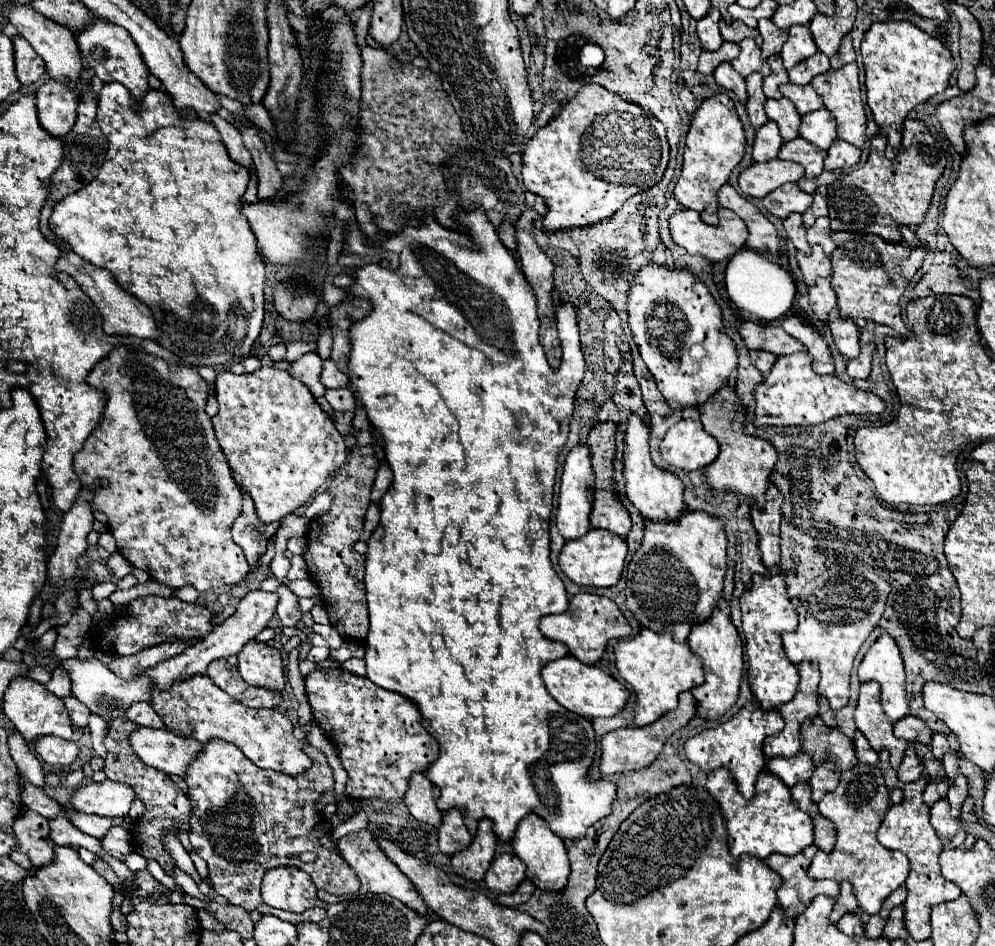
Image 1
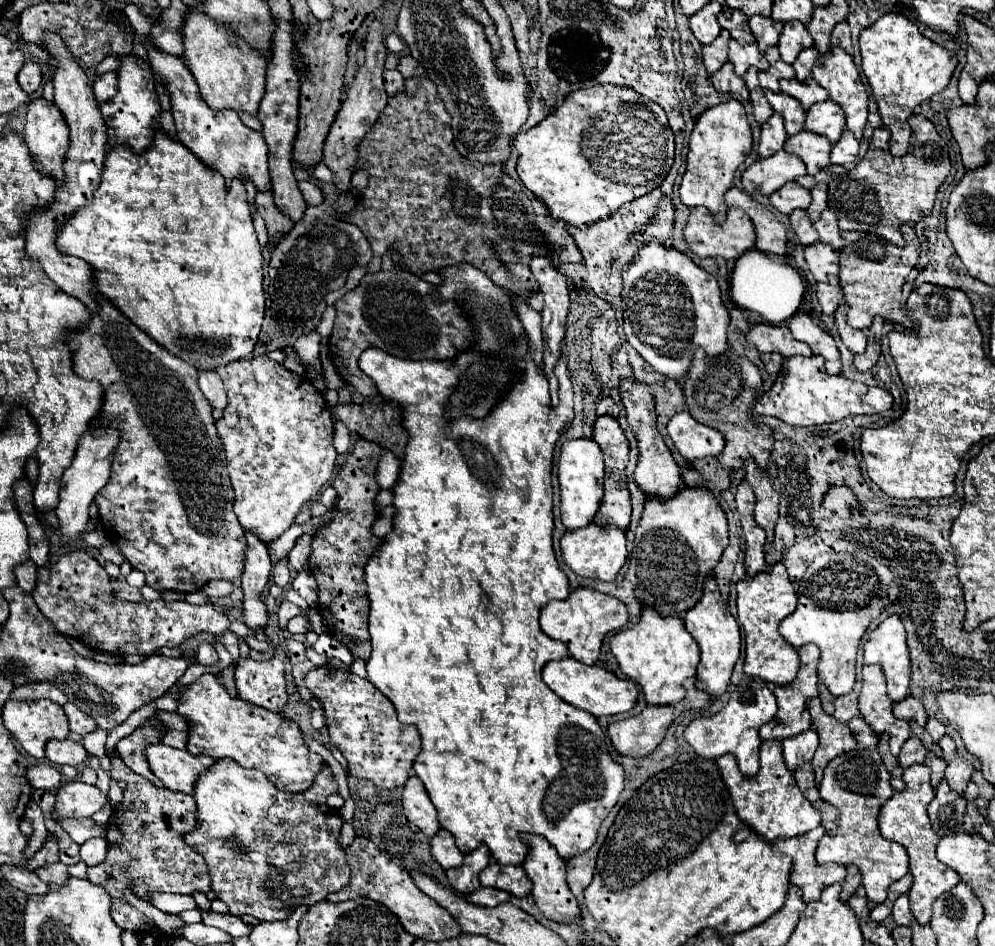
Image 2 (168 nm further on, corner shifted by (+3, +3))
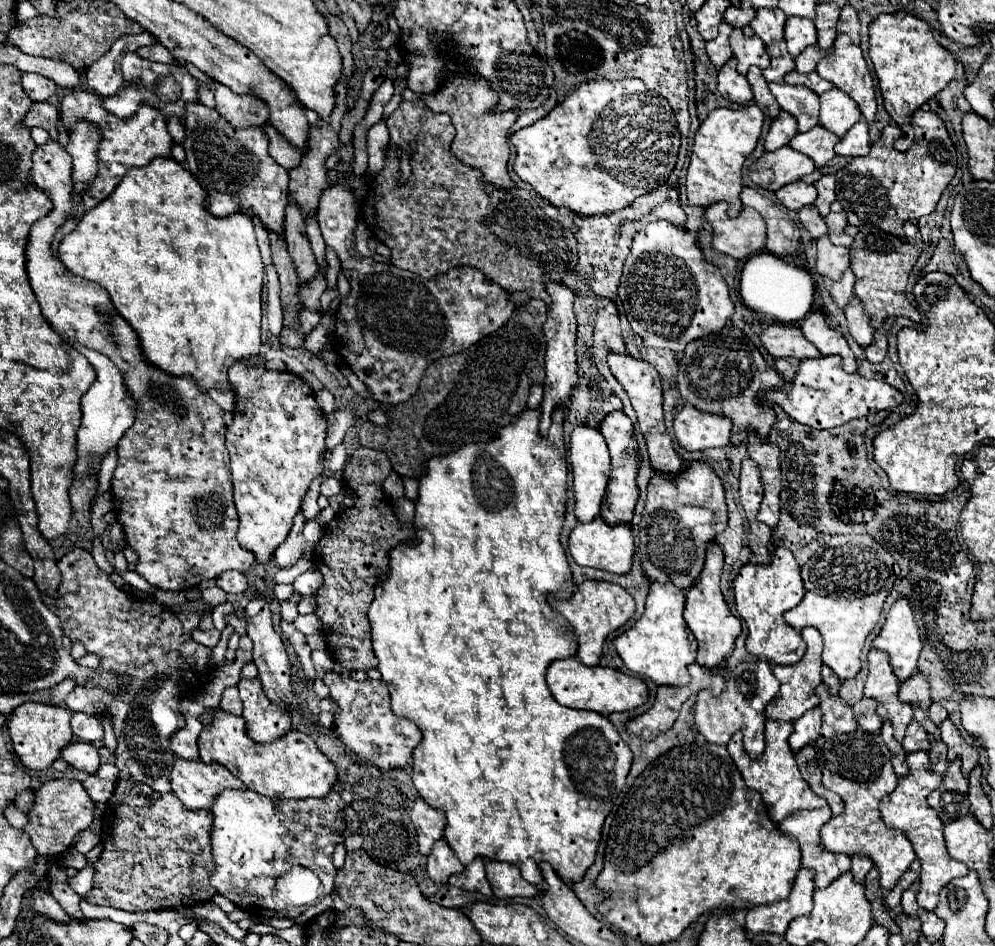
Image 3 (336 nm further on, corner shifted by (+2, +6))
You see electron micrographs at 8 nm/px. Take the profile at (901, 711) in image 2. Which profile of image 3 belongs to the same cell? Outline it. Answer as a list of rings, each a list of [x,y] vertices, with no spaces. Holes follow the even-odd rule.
[[[915,672],[909,680],[905,680],[899,690],[899,700],[907,704],[917,704],[921,710],[927,712],[931,706],[931,696],[929,696],[929,682],[925,680],[925,676]]]

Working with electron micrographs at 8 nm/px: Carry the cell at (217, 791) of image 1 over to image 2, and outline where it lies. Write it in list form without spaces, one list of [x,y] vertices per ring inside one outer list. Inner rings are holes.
[[[232,759],[216,761],[210,771],[200,775],[194,789],[198,829],[186,835],[186,843],[204,855],[212,877],[212,891],[230,907],[232,915],[284,921],[290,917],[288,905],[300,903],[310,907],[324,901],[328,893],[348,885],[350,869],[338,845],[342,819],[338,811],[332,809],[330,813],[326,805],[332,793],[338,793],[338,785],[328,765],[322,767],[306,793],[282,793],[262,771],[244,769]],[[274,869],[284,869],[284,889],[304,885],[310,889],[310,895],[302,901],[292,901],[288,891],[278,889],[278,897],[272,897],[266,883]]]

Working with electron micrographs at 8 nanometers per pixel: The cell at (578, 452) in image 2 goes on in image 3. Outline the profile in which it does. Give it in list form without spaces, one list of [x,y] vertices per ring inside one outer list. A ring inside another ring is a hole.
[[[579,426],[571,434],[569,444],[569,460],[573,470],[573,492],[575,492],[575,516],[579,522],[591,522],[595,516],[599,516],[599,506],[605,494],[605,486],[609,480],[609,450],[607,444],[597,428]]]

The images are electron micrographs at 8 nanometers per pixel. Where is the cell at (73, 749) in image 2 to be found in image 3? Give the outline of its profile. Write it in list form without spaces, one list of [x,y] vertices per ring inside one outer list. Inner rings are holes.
[[[71,742],[69,746],[65,746],[61,750],[61,758],[77,768],[77,770],[83,770],[83,772],[97,772],[97,766],[99,766],[99,754],[97,754],[97,748],[89,742]]]

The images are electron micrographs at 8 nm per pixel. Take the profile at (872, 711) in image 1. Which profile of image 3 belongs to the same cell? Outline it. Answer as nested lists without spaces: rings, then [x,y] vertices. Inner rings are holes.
[[[869,652],[869,676],[865,682],[865,698],[877,700],[877,716],[891,720],[895,728],[895,740],[903,742],[905,728],[913,720],[913,710],[909,704],[899,702],[899,680],[895,678],[889,658],[885,652]]]

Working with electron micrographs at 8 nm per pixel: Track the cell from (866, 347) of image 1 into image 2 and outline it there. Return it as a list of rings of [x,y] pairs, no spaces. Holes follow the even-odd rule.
[[[870,337],[866,351],[862,355],[854,355],[854,365],[858,371],[868,371],[876,365],[878,357],[880,357],[880,341]]]

